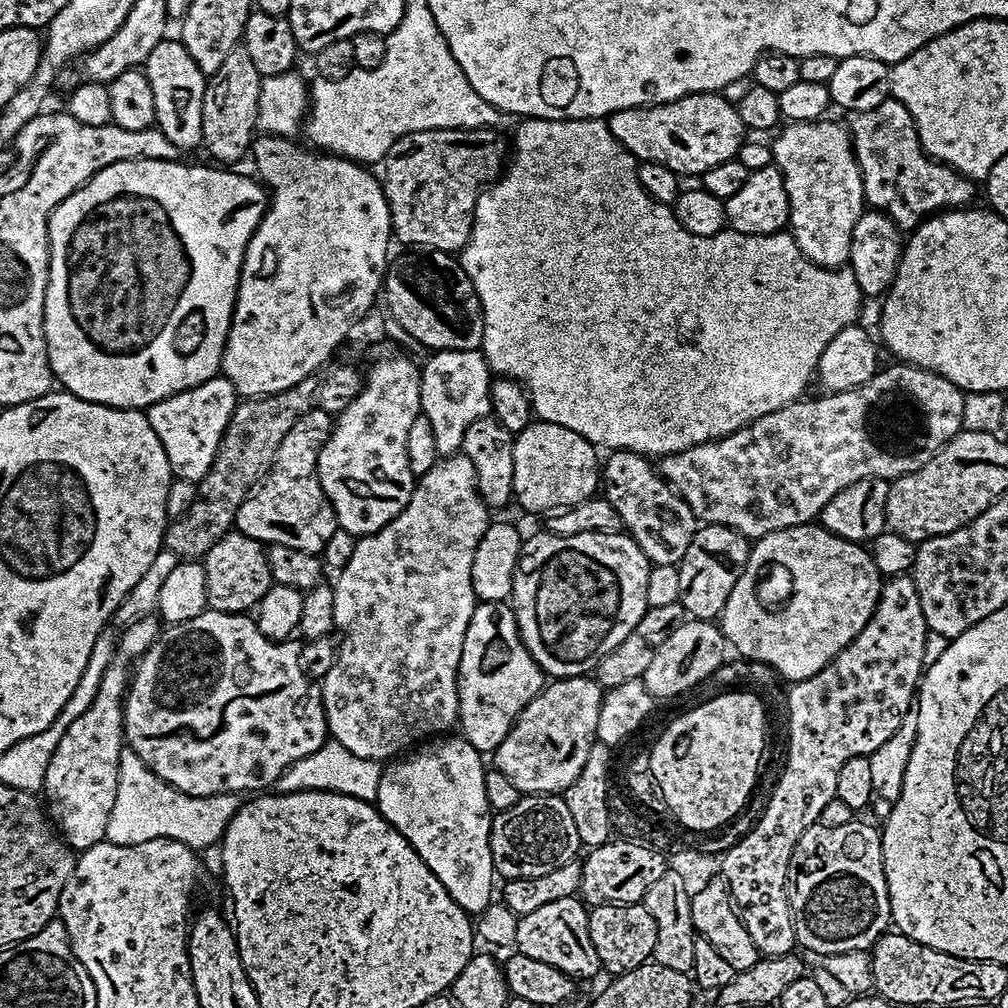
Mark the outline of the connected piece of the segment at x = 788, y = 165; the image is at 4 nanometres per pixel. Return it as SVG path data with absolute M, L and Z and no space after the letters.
M825 118L810 122L785 123L775 136L776 140L771 141L772 158L786 182L786 194L790 202L788 224L792 237L798 242L802 254L810 257L819 268L847 265L854 222L858 222L858 218L866 210L860 163L856 160L855 149L852 148L849 129L845 125L843 128L842 125L835 124L832 118Z

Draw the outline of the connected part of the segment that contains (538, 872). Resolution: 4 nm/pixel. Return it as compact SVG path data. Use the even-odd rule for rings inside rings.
M524 794L510 810L502 810L492 817L490 838L490 854L492 867L497 877L504 876L505 881L518 878L542 878L542 874L550 874L558 866L566 866L577 859L576 851L582 845L578 838L578 830L574 826L574 817L566 807L563 795L560 794Z

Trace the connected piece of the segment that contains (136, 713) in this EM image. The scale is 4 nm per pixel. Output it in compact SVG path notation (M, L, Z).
M205 610L190 621L182 621L165 627L156 641L152 643L144 655L140 657L134 668L134 675L126 689L124 700L124 739L132 756L142 758L142 762L158 778L165 780L171 788L177 788L188 796L217 796L223 792L256 794L279 781L280 775L294 762L314 754L329 739L328 723L324 713L324 703L320 697L320 684L313 682L308 673L300 665L299 643L289 638L274 641L266 638L262 630L258 630L255 619L251 615L239 612L213 612Z

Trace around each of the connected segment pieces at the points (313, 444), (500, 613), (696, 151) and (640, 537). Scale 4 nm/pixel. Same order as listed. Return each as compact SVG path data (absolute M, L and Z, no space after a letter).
M313 406L290 426L290 434L286 434L282 446L278 446L272 469L242 506L238 506L235 531L259 540L265 546L281 544L294 546L294 550L323 553L325 542L338 525L332 504L324 496L316 467L318 454L332 432L333 423L333 413Z
M498 600L477 603L462 642L460 674L456 677L460 699L458 728L464 739L481 754L495 753L520 711L538 695L545 683L545 672L520 641L511 603Z
M691 92L689 96L671 100L669 104L650 104L643 108L627 108L621 112L614 112L607 117L606 123L612 137L627 152L631 152L637 161L662 162L678 174L685 174L684 172L703 174L710 170L710 166L718 166L718 162L733 159L746 139L746 129L742 118L736 113L736 104L723 100L722 97L723 95L715 92Z
M616 450L602 464L602 496L618 510L627 535L638 542L652 564L679 565L694 538L698 521L687 502L680 497L654 467L649 457L627 450Z

